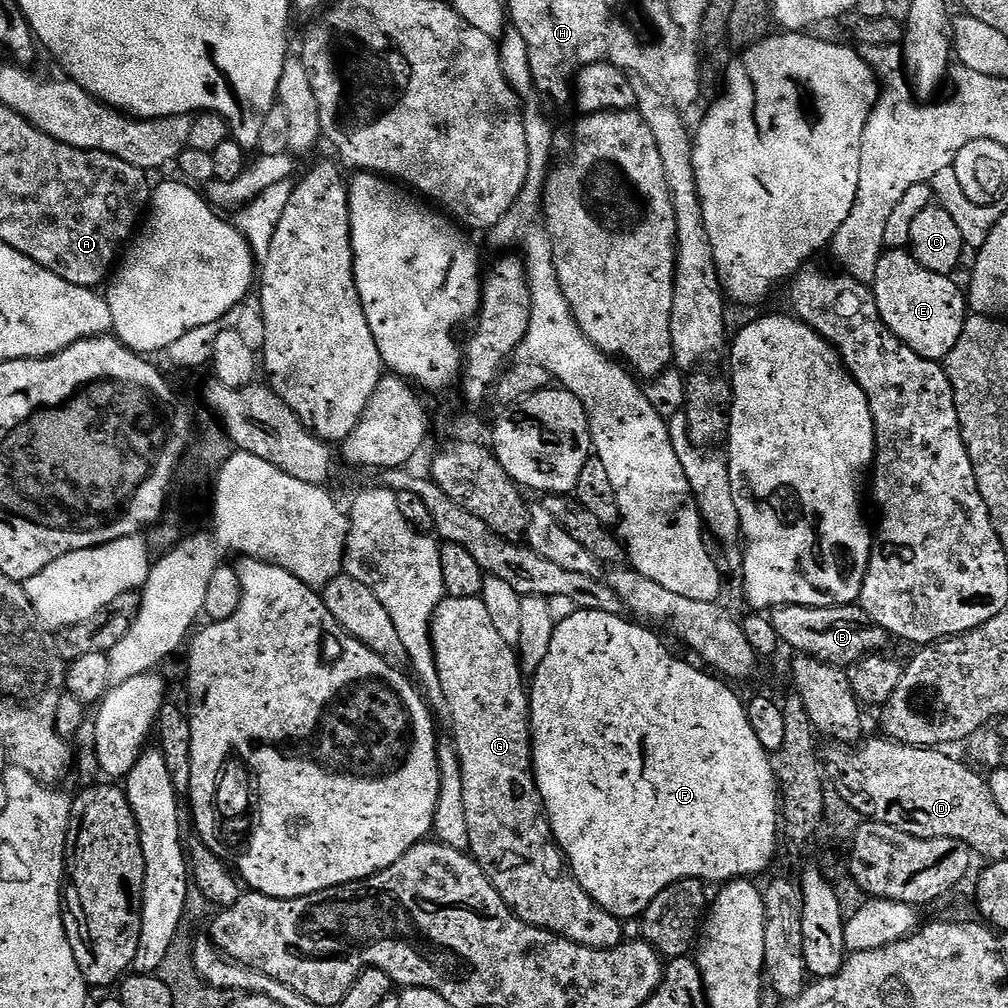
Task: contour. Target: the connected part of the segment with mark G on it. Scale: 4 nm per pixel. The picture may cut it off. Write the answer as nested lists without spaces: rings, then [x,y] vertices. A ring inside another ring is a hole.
[[[445,595],[432,615],[432,645],[438,678],[442,682],[440,695],[450,702],[450,731],[456,735],[454,747],[462,770],[466,826],[470,829],[468,848],[472,859],[480,863],[494,890],[498,890],[506,906],[522,922],[535,928],[545,928],[547,932],[594,950],[610,950],[625,943],[622,922],[598,906],[594,898],[582,890],[556,839],[552,837],[552,827],[532,772],[532,706],[515,647],[498,634],[479,596],[454,598],[449,595]]]

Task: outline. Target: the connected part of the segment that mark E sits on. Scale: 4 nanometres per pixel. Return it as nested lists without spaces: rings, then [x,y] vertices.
[[[888,250],[881,256],[874,281],[878,310],[890,330],[914,354],[943,362],[954,350],[966,319],[966,296],[952,276],[926,270],[908,250]]]

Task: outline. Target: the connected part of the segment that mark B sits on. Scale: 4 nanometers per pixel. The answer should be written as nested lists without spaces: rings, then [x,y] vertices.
[[[783,604],[780,608],[771,609],[770,619],[781,645],[788,647],[789,644],[793,653],[814,656],[841,666],[858,662],[858,658],[872,652],[887,649],[890,642],[890,635],[885,628],[871,620],[863,608],[851,604],[837,608]]]

